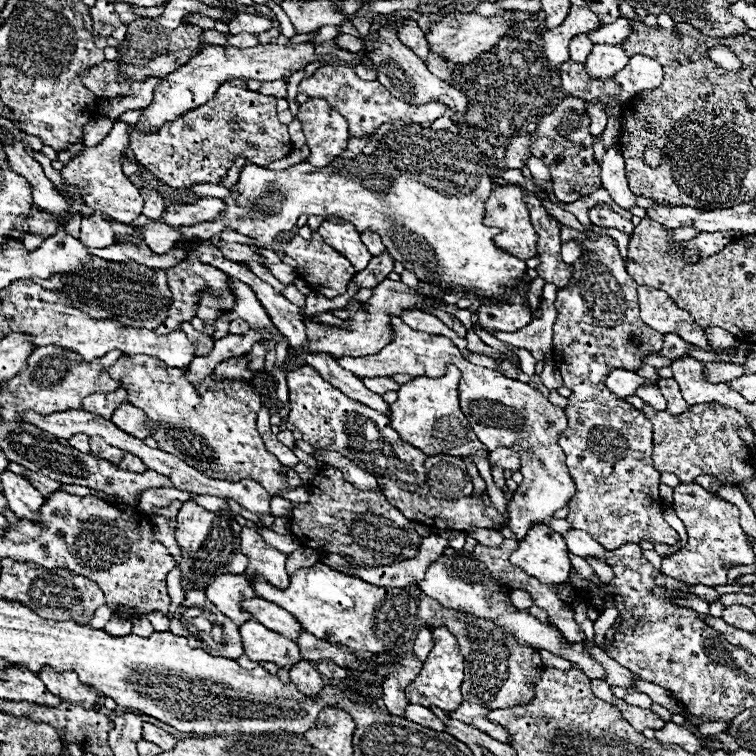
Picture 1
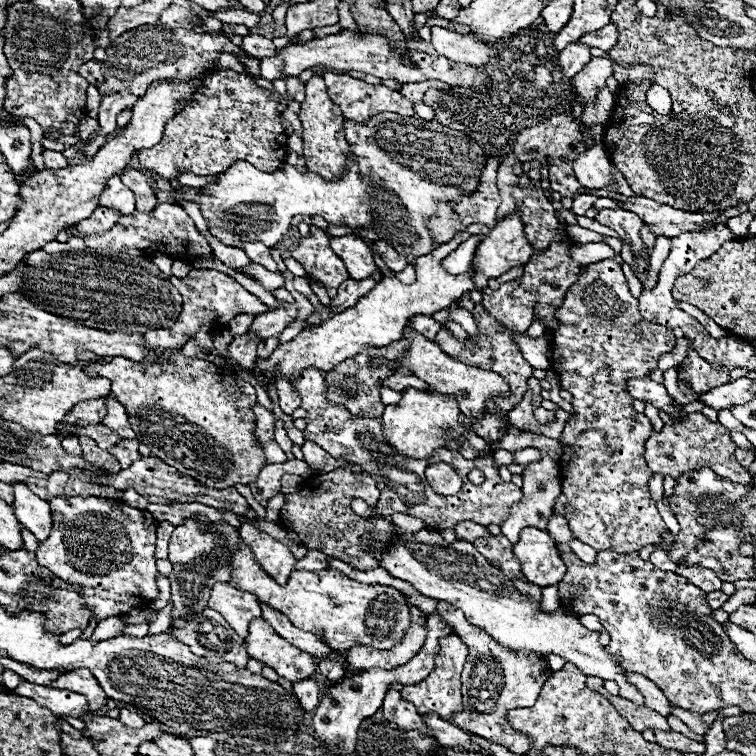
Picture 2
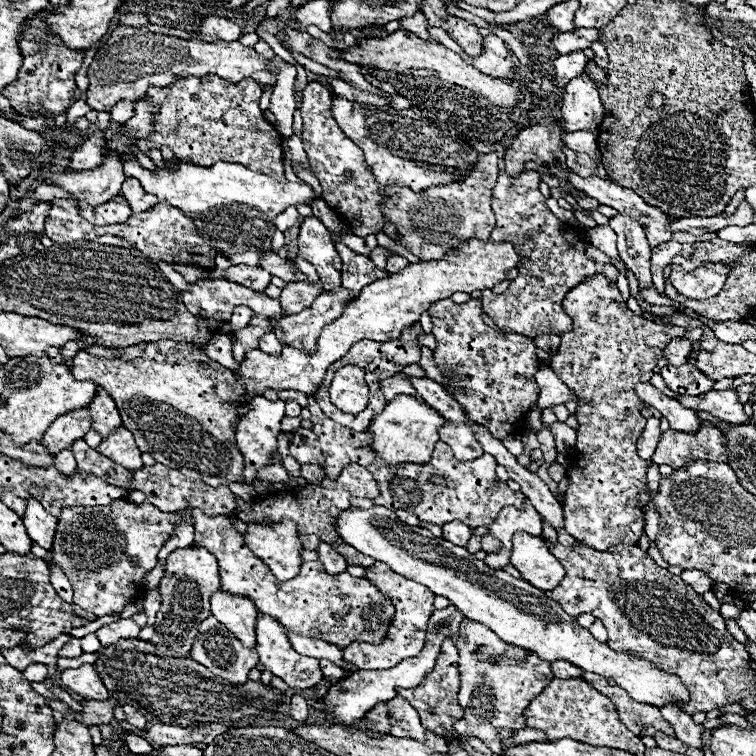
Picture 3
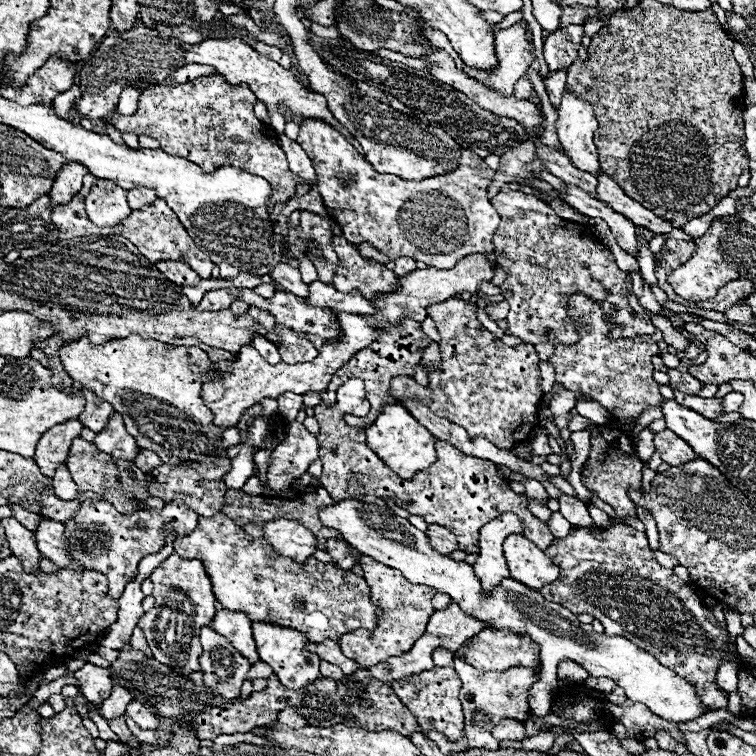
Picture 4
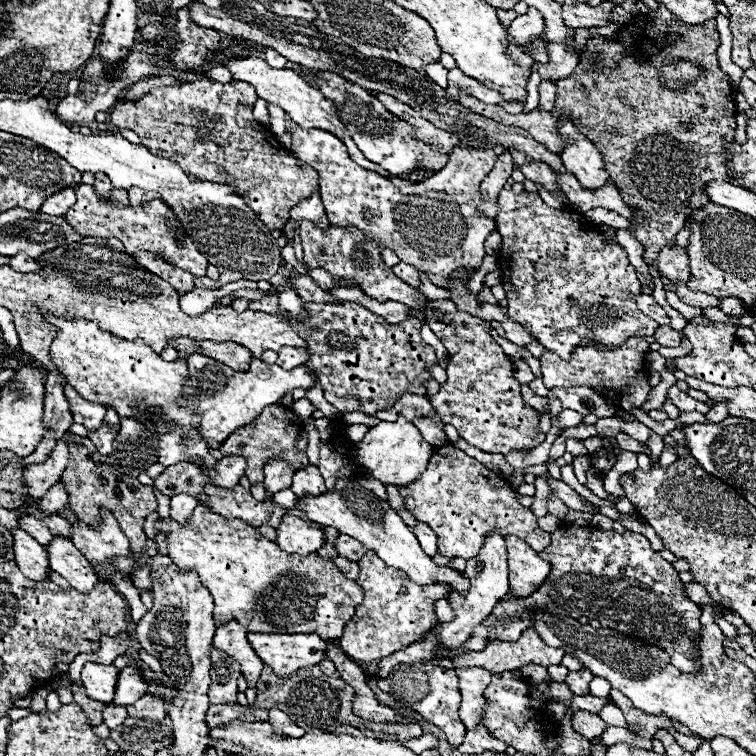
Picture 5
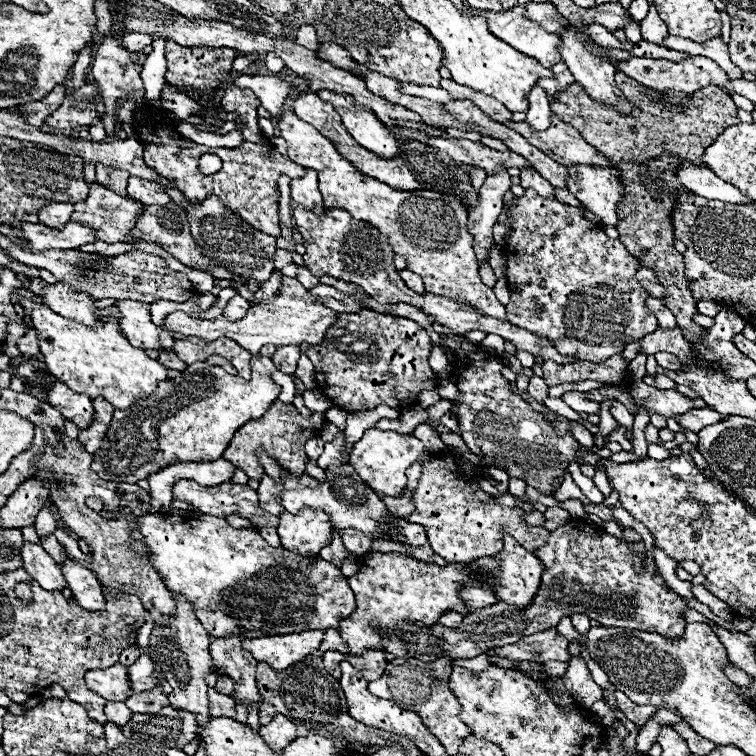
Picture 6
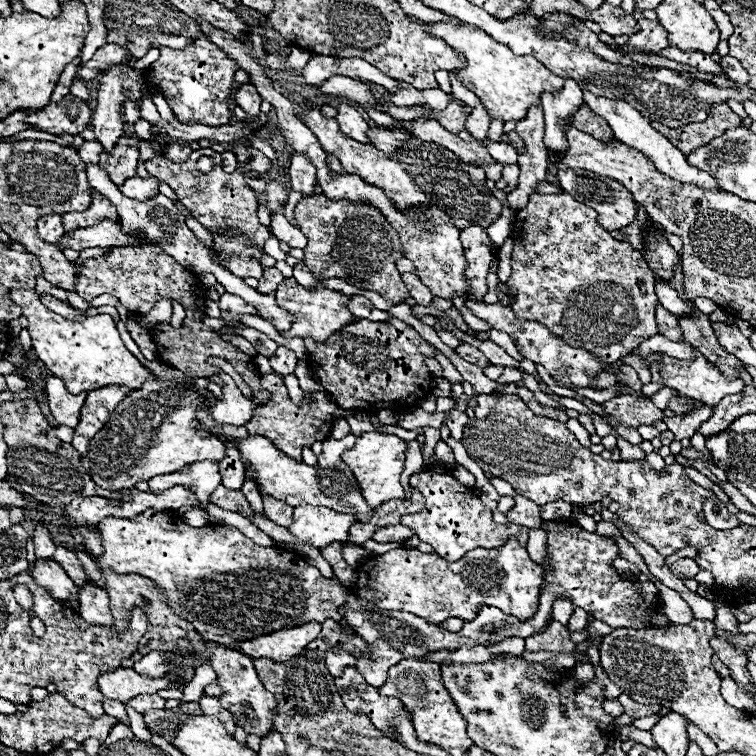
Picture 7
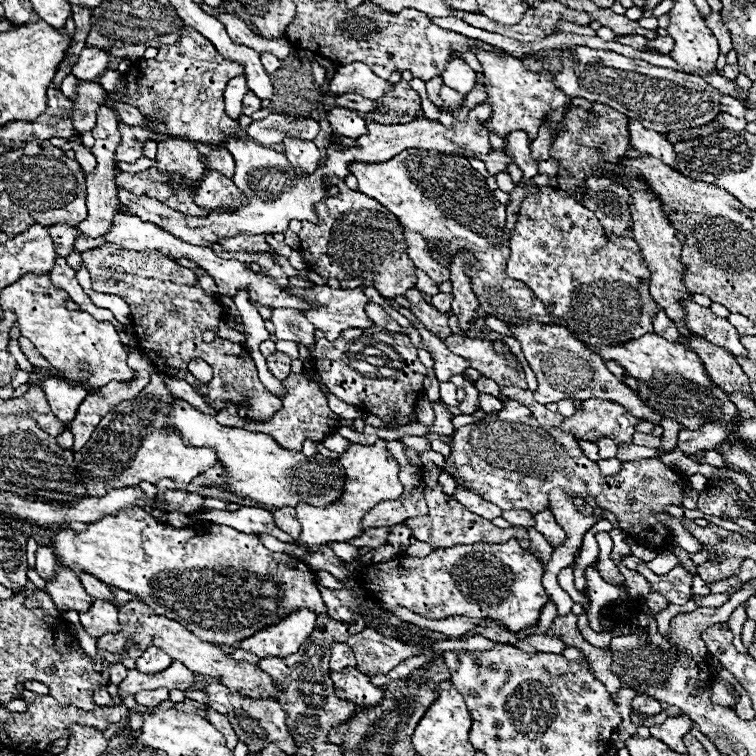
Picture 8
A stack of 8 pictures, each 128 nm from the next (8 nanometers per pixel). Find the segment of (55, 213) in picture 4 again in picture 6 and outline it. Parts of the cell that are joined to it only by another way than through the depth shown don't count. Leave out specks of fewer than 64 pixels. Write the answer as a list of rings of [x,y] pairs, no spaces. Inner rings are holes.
[[[92,182],[90,184],[90,192],[88,196],[82,200],[82,202],[76,202],[74,204],[74,212],[72,212],[72,220],[74,222],[80,222],[80,224],[86,224],[88,228],[92,228],[96,232],[96,238],[102,242],[108,242],[108,244],[116,244],[116,242],[128,242],[132,244],[132,230],[138,222],[138,218],[142,216],[142,212],[146,210],[146,206],[138,200],[132,200],[132,198],[122,198],[114,192],[110,192],[108,188],[102,188],[100,184]]]

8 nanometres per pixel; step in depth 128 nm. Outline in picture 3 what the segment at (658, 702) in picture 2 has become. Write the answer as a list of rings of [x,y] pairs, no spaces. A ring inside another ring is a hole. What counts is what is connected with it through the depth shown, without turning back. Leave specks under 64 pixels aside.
[[[674,704],[660,706],[660,712],[662,712],[662,716],[672,724],[676,736],[678,736],[682,742],[686,742],[688,746],[702,748],[702,732],[704,732],[704,728],[702,728],[700,724],[694,724],[690,714],[684,714],[682,708],[678,708],[678,706],[674,706]]]

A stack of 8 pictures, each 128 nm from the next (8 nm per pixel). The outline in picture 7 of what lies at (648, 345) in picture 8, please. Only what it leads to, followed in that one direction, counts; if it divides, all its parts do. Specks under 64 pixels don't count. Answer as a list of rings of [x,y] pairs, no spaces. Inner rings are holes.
[[[652,354],[648,356],[648,364],[652,364],[654,360],[660,360],[660,368],[662,368],[662,378],[664,384],[670,388],[676,388],[678,392],[682,392],[688,398],[700,400],[706,406],[714,408],[724,396],[728,394],[742,394],[744,392],[744,380],[728,380],[714,364],[710,364],[702,354],[696,354],[696,360],[676,360],[664,354]]]

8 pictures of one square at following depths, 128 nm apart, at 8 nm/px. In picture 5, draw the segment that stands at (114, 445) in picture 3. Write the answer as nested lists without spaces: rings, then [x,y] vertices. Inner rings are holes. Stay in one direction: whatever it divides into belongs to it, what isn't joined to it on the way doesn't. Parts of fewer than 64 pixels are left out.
[[[108,408],[104,422],[102,422],[102,428],[98,428],[98,432],[90,432],[88,438],[96,444],[98,452],[110,456],[112,442],[116,440],[118,432],[120,432],[120,416],[114,412],[114,408]]]

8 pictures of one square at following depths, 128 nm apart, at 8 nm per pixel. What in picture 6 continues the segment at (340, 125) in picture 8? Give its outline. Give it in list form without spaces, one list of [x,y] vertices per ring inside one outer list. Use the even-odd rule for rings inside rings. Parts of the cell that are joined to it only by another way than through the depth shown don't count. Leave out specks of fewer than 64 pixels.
[[[320,90],[318,96],[334,104],[336,112],[342,116],[342,124],[354,136],[354,140],[376,154],[378,158],[392,160],[400,152],[400,142],[390,132],[390,128],[378,120],[378,116],[360,104],[354,102],[350,94],[336,94],[332,90]]]

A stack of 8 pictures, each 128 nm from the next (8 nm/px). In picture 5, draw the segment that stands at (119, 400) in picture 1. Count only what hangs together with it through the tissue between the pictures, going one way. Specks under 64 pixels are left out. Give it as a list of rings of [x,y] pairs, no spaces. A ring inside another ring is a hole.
[[[60,438],[44,462],[30,464],[26,468],[26,484],[30,484],[30,500],[26,500],[26,506],[38,504],[38,500],[42,500],[42,496],[60,480],[66,464],[68,464],[68,446],[66,438]]]

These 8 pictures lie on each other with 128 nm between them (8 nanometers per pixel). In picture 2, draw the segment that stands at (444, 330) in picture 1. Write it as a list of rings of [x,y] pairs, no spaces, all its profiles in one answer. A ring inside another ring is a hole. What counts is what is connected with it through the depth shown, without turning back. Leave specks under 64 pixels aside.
[[[414,316],[414,318],[410,320],[410,326],[412,326],[416,332],[422,332],[422,336],[426,336],[426,338],[430,338],[430,340],[434,340],[434,336],[436,336],[440,330],[444,330],[444,326],[438,324],[432,316]]]

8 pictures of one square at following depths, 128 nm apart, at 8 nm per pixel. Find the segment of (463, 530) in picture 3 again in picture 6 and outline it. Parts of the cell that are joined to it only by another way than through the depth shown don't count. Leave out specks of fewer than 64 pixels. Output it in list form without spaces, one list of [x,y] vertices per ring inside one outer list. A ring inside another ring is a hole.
[[[398,520],[398,528],[402,528],[402,536],[406,538],[408,544],[412,544],[412,546],[424,546],[424,544],[428,544],[426,530],[420,524]]]

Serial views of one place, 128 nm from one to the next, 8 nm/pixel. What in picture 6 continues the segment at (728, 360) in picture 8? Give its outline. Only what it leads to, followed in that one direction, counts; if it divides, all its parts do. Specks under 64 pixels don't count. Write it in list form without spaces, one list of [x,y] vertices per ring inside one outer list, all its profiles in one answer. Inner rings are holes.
[[[616,72],[616,86],[624,94],[624,98],[632,104],[630,114],[622,114],[614,106],[606,106],[606,104],[590,98],[578,82],[572,82],[566,90],[558,92],[556,98],[550,102],[550,108],[562,122],[566,122],[566,124],[574,126],[578,132],[582,132],[584,140],[588,144],[592,144],[598,152],[602,152],[614,164],[614,168],[618,170],[618,178],[624,186],[622,200],[618,202],[620,222],[616,226],[618,232],[620,232],[620,240],[632,252],[632,256],[636,256],[640,260],[642,266],[650,268],[656,274],[658,282],[664,286],[666,296],[662,298],[662,302],[676,316],[678,328],[682,328],[684,338],[686,340],[702,340],[702,336],[698,336],[698,332],[702,332],[702,326],[692,322],[692,314],[696,314],[696,302],[694,302],[694,296],[692,296],[692,292],[688,290],[688,284],[686,284],[682,254],[674,248],[676,238],[674,238],[674,226],[672,226],[672,214],[674,214],[674,206],[676,206],[676,196],[686,192],[686,186],[682,182],[678,182],[676,170],[682,162],[690,162],[690,164],[696,164],[696,166],[706,166],[704,160],[702,160],[706,148],[710,144],[714,144],[714,140],[730,124],[740,122],[740,118],[736,116],[736,106],[734,106],[730,94],[724,92],[720,86],[714,86],[714,84],[710,84],[706,88],[700,88],[690,98],[686,98],[682,104],[674,104],[668,96],[666,98],[656,96],[652,100],[646,86],[642,86],[640,82],[628,78],[622,72]]]

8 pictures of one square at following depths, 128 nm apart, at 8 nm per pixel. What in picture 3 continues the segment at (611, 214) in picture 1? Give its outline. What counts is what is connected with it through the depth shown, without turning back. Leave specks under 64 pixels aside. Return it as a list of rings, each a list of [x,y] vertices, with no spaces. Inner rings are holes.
[[[616,214],[608,218],[608,224],[618,236],[616,244],[618,244],[618,254],[622,262],[636,274],[640,286],[650,286],[652,284],[652,274],[650,274],[652,248],[646,242],[644,228],[626,214]]]

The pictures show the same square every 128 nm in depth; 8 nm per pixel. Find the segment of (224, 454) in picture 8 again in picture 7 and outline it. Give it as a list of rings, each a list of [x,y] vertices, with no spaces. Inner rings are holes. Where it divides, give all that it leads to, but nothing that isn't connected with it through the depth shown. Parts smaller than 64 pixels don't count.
[[[348,434],[342,440],[328,438],[323,441],[323,451],[317,456],[318,466],[306,466],[304,462],[296,462],[282,454],[268,438],[242,438],[236,440],[236,448],[240,450],[240,458],[244,464],[252,464],[254,470],[258,472],[256,484],[262,494],[274,496],[276,500],[282,500],[288,506],[302,506],[302,504],[312,504],[312,506],[326,506],[336,512],[352,514],[356,516],[356,522],[364,524],[374,516],[374,508],[368,506],[368,502],[362,496],[362,490],[354,478],[354,472],[350,466],[342,460],[342,452],[350,450],[356,444],[358,436]]]

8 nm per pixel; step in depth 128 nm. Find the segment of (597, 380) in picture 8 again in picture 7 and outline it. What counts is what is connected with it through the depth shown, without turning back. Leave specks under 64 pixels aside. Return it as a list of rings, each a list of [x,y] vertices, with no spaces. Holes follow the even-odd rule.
[[[466,300],[466,308],[472,310],[478,318],[486,320],[494,330],[500,330],[500,332],[506,332],[512,336],[518,352],[524,356],[524,358],[530,358],[532,362],[536,364],[542,364],[548,374],[558,380],[558,382],[564,382],[564,384],[578,384],[578,386],[590,386],[594,388],[590,382],[594,376],[598,376],[598,372],[602,372],[606,366],[590,352],[586,350],[580,350],[580,348],[570,348],[564,340],[558,340],[558,336],[554,336],[546,326],[542,324],[534,324],[534,322],[522,322],[518,320],[512,310],[508,306],[500,306],[500,304],[484,304],[484,302],[472,302],[472,300]]]

